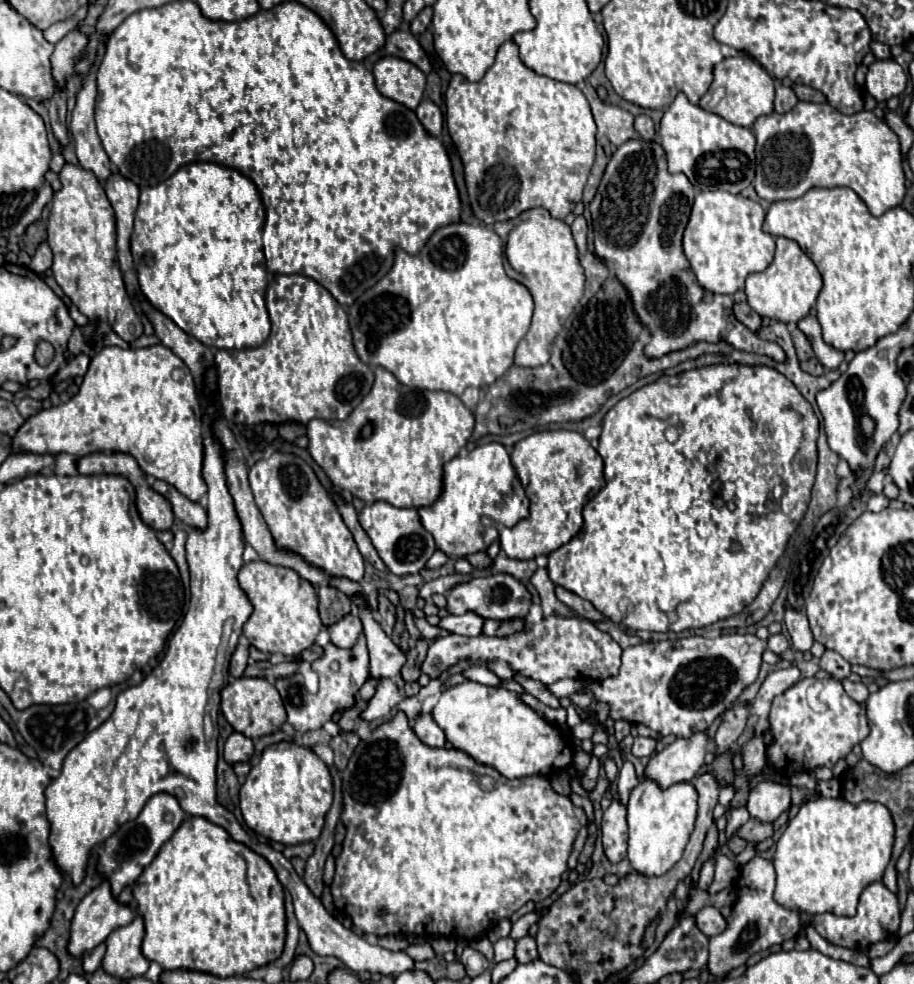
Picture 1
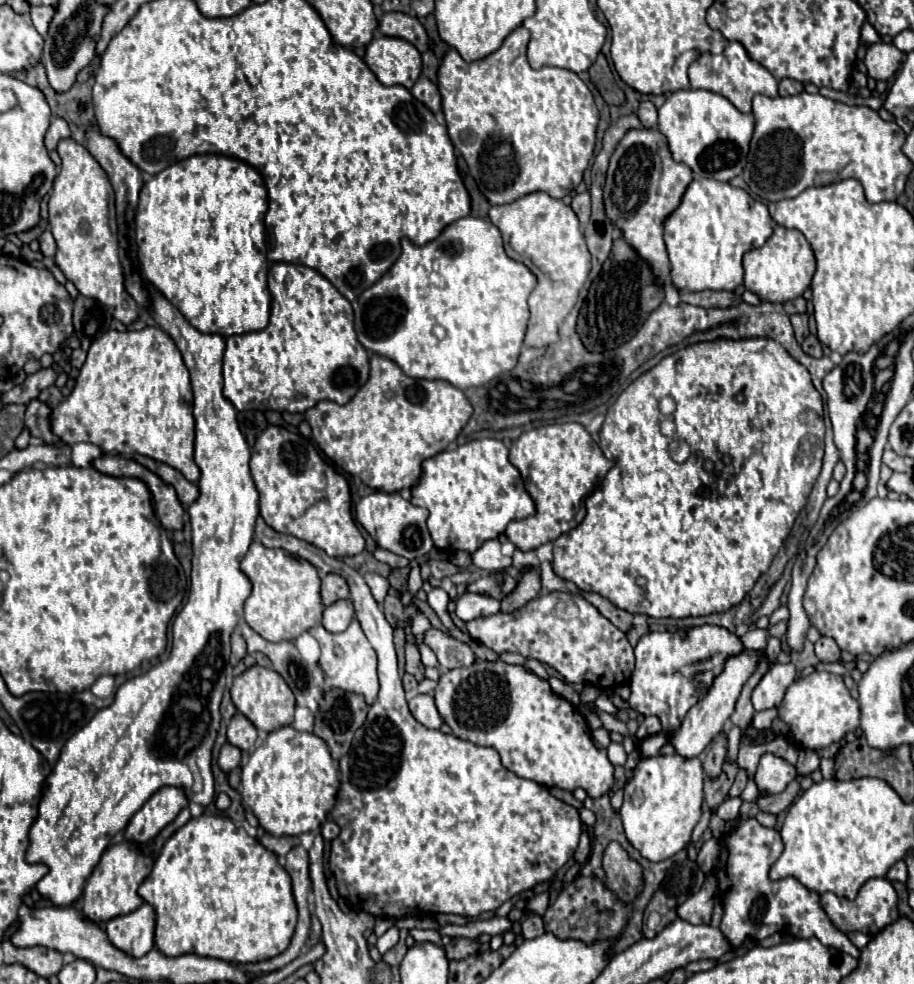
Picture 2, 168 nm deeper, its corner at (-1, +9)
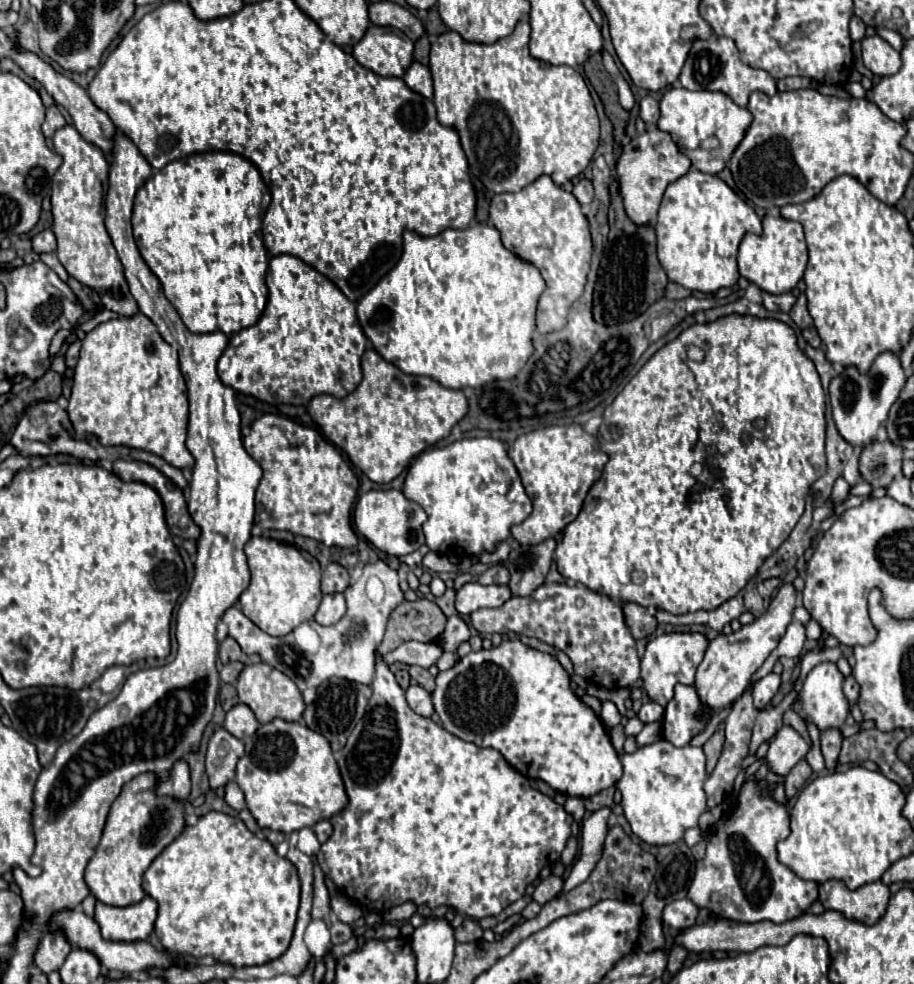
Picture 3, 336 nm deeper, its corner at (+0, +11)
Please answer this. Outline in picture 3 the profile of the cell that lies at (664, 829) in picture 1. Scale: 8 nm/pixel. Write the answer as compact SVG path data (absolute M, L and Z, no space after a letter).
M661 739L657 743L639 747L631 755L621 754L618 756L623 763L623 777L617 781L615 787L623 795L621 805L623 805L625 817L629 821L633 833L639 839L643 839L649 845L669 845L669 843L677 843L679 839L683 839L687 829L697 827L699 815L707 809L705 791L703 791L707 771L705 771L705 755L703 755L701 747L693 747L693 745L675 747L667 739Z

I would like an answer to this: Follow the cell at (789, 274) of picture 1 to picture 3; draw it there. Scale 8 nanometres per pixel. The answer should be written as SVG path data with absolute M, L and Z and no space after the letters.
M763 217L763 233L753 235L747 233L739 245L739 273L755 283L759 289L767 293L787 293L791 291L803 277L807 267L807 245L803 237L803 227L797 221L789 221L783 217Z

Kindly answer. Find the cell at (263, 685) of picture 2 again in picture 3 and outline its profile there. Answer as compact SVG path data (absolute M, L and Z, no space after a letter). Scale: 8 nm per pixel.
M257 663L257 665L247 665L239 679L237 679L237 691L239 691L239 701L249 705L257 717L259 723L267 723L275 717L281 717L285 721L301 721L303 711L305 711L305 701L297 685L281 671L267 663Z

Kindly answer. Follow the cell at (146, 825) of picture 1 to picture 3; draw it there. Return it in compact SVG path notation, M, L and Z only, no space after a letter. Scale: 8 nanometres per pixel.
M185 759L175 761L175 765L171 767L169 779L159 783L157 795L171 795L177 799L185 799L191 791L191 781L189 781L189 765Z

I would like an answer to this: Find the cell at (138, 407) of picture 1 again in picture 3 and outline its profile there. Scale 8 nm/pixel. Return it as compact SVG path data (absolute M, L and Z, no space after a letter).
M135 313L129 319L111 319L99 323L81 341L81 355L73 375L73 391L69 399L69 419L77 437L95 435L101 445L125 445L131 449L143 449L157 457L163 457L177 469L193 467L195 459L185 447L187 437L187 385L179 369L175 349L159 335L155 323L143 313Z

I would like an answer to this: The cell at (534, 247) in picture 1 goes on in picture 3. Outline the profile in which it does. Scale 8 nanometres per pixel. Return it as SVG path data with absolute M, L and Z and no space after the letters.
M543 175L539 179L535 179L531 185L523 187L517 193L499 193L491 199L491 207L489 207L489 217L493 227L499 231L503 245L509 251L515 253L517 257L533 263L545 283L547 289L539 299L539 307L537 307L537 331L539 333L549 333L549 331L557 331L563 329L563 325L567 323L567 311L573 305L573 301L577 301L583 293L585 281L587 281L587 273L589 273L589 265L591 265L591 233L589 233L589 221L581 211L579 201L575 201L575 195L565 191L563 187L555 185L551 181L551 177Z

